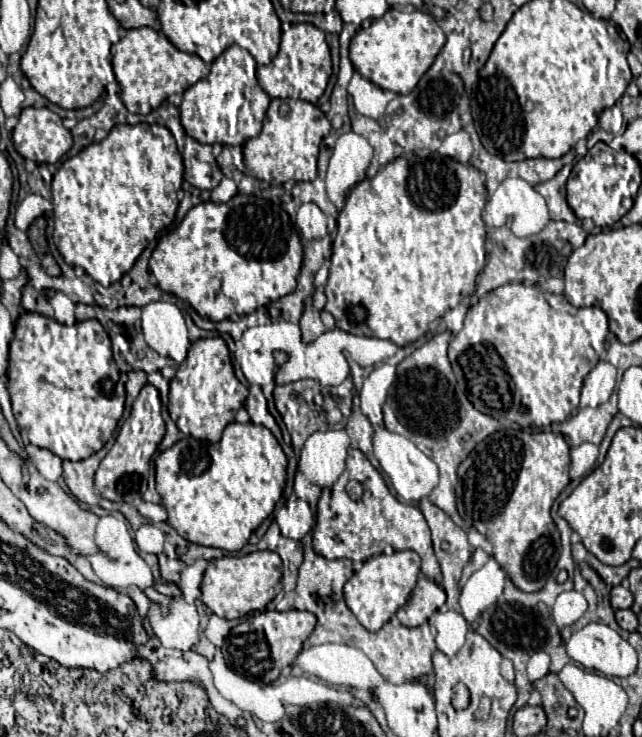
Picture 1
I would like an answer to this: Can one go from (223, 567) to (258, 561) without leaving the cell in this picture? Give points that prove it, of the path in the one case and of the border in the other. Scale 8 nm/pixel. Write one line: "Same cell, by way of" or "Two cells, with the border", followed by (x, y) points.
Same cell, by way of (231, 562)

